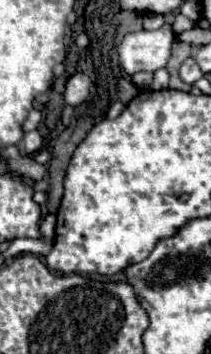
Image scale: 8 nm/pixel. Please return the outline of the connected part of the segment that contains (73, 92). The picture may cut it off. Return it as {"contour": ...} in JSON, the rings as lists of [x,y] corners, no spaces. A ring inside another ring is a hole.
{"contour":[[[83,72],[73,74],[65,84],[65,94],[63,94],[65,102],[71,106],[83,104],[89,96],[89,84],[91,84],[91,80],[87,74],[83,74]]]}

